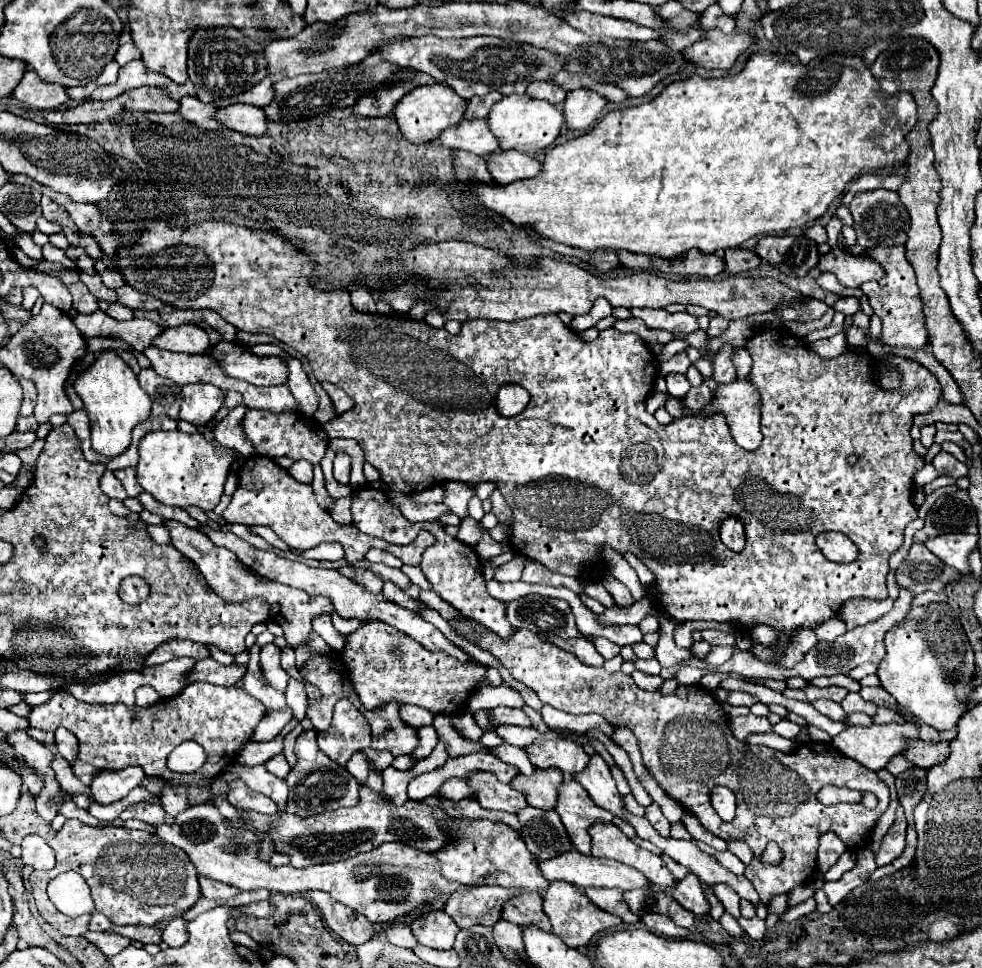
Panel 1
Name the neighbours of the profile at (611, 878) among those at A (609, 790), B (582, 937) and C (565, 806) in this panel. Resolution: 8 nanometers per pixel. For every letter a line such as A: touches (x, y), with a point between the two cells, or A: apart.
A: apart
B: touches (569, 883)
C: touches (579, 852)

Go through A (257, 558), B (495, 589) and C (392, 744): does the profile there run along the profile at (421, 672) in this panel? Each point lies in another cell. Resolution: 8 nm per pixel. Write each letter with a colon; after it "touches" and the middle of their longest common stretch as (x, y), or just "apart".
A: touches (417, 640)
B: apart
C: touches (384, 703)

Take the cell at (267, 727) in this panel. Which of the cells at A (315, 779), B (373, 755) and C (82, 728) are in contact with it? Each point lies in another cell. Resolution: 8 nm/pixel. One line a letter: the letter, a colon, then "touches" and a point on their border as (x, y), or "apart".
A: apart
B: apart
C: touches (257, 725)

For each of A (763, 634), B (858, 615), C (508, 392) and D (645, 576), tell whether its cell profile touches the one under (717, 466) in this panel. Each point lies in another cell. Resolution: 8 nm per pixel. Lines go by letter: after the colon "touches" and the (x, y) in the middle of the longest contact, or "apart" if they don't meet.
A: touches (767, 625)
B: touches (861, 597)
C: touches (522, 409)
D: touches (644, 564)

